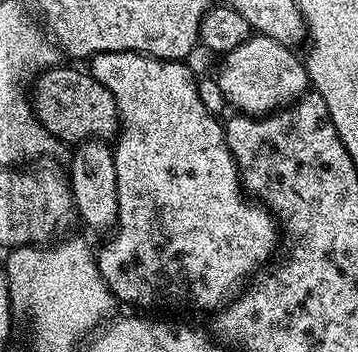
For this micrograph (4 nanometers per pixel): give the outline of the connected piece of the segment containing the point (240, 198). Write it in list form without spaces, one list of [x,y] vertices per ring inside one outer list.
[[[112,51],[111,53],[98,53],[95,57],[89,58],[88,61],[88,72],[91,76],[95,77],[104,87],[112,93],[112,98],[114,98],[116,107],[118,108],[118,117],[121,129],[118,130],[116,140],[113,142],[112,148],[114,151],[114,162],[116,163],[116,199],[118,200],[118,220],[116,222],[116,228],[109,234],[110,237],[102,245],[102,250],[99,248],[96,253],[96,260],[98,263],[98,270],[100,275],[104,279],[104,283],[112,291],[115,302],[121,303],[122,301],[126,305],[135,305],[135,310],[146,311],[142,309],[211,309],[211,311],[217,310],[219,307],[225,306],[227,302],[238,296],[242,292],[244,286],[247,284],[248,279],[253,278],[255,274],[259,272],[258,269],[270,256],[274,253],[274,248],[279,248],[280,245],[280,226],[273,213],[269,209],[263,207],[258,203],[251,203],[248,200],[247,194],[242,188],[242,181],[238,177],[238,168],[234,162],[234,156],[232,151],[228,147],[226,142],[226,131],[223,122],[219,120],[217,116],[210,114],[204,107],[203,103],[200,101],[200,97],[197,95],[197,85],[196,74],[186,66],[186,63],[182,61],[161,61],[155,57],[149,57],[143,53],[129,53],[128,51]]]

